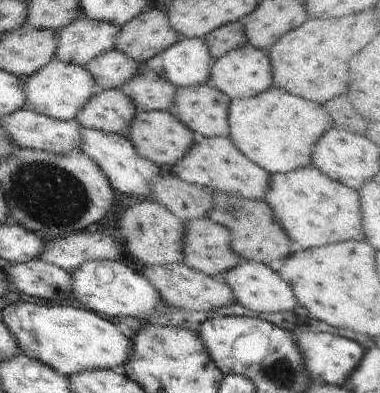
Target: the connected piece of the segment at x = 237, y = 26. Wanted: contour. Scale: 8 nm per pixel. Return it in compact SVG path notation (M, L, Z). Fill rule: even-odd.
M239 21L218 26L202 37L207 44L210 56L215 60L229 50L243 47L247 41L243 24Z

